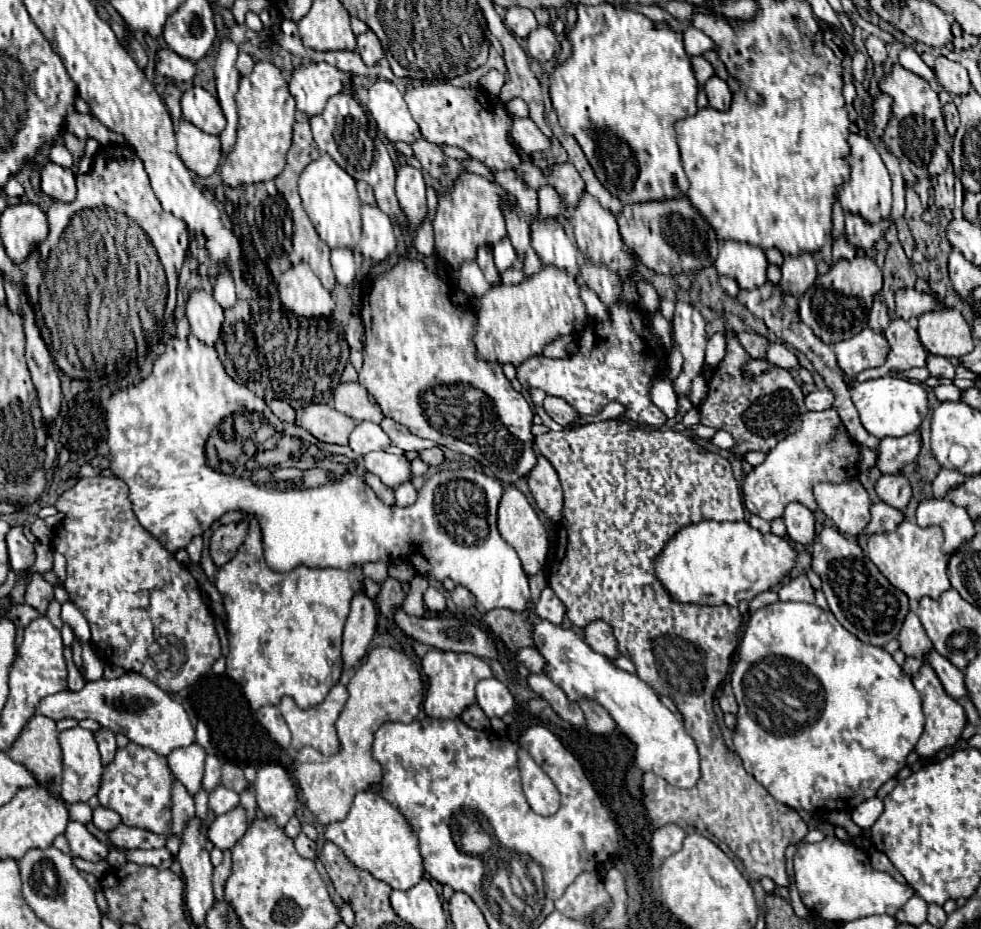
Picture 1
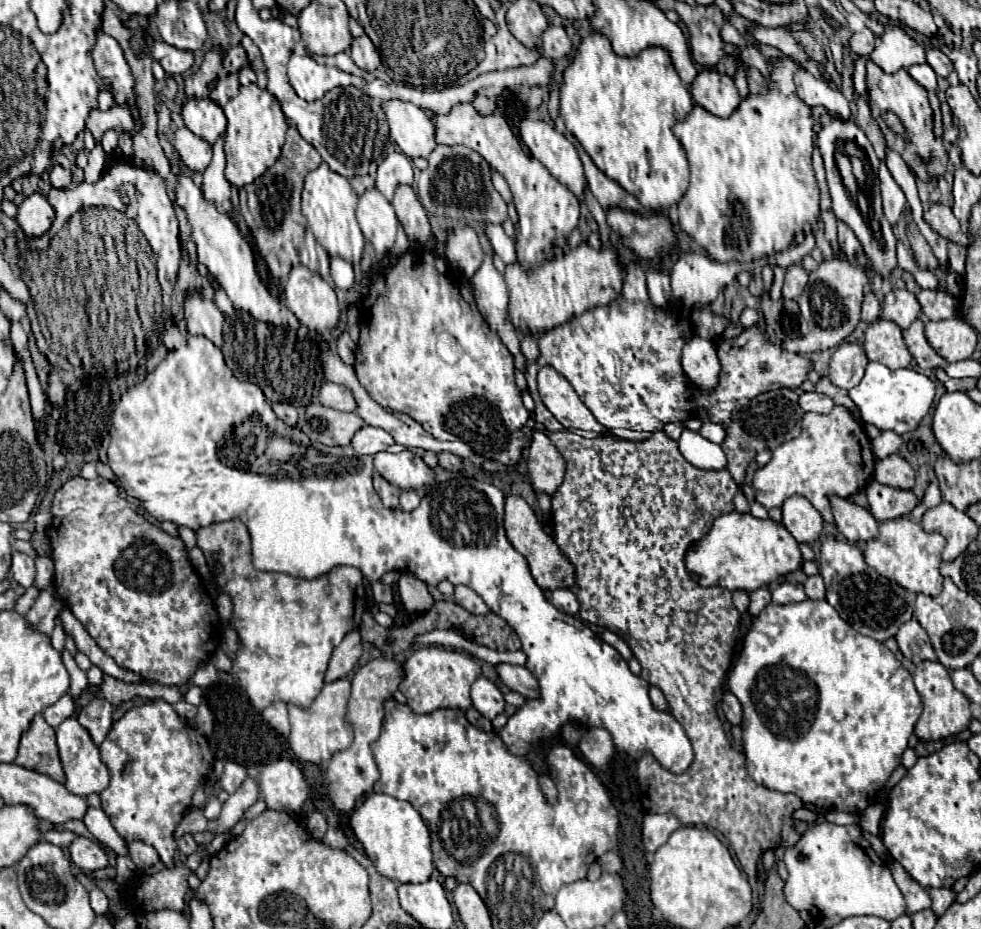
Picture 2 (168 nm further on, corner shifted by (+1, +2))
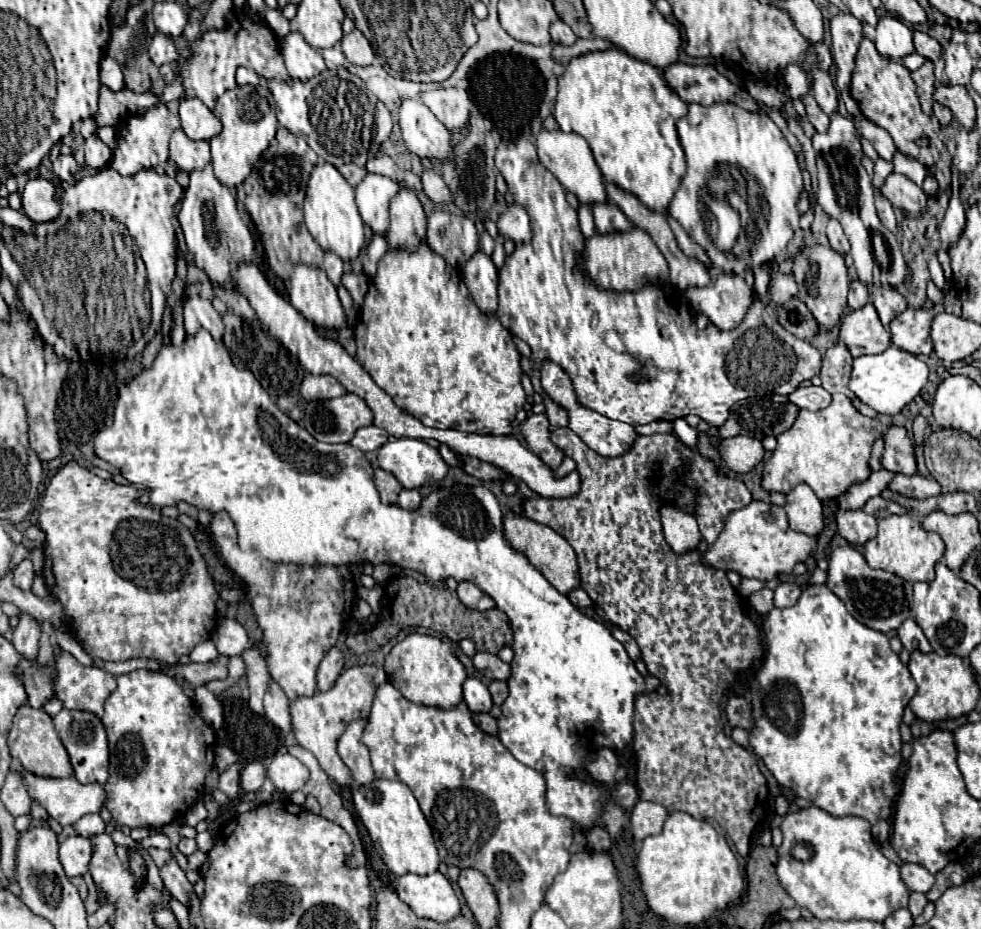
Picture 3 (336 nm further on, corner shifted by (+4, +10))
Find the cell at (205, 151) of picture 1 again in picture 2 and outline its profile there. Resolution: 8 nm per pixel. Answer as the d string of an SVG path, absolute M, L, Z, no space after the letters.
M180 127L174 133L174 149L180 155L182 163L196 173L204 173L212 159L212 147L204 139L196 137L190 129Z

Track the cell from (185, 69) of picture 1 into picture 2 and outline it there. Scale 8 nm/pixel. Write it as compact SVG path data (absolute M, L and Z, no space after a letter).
M158 41L152 49L152 57L162 65L166 75L176 77L186 73L194 65L194 53L192 51L182 51L176 49L164 41Z

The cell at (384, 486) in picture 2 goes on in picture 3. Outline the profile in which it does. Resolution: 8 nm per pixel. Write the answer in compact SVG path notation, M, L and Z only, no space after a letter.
M375 469L375 487L381 493L383 503L397 503L397 495L403 489L399 485L399 481L391 473L387 473L383 469Z

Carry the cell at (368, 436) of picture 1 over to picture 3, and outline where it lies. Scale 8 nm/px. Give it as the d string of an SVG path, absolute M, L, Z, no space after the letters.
M367 425L367 427L357 429L357 433L351 439L351 445L367 453L367 451L379 449L383 443L387 443L387 439L389 439L389 433L385 433L385 429L375 427L375 425Z

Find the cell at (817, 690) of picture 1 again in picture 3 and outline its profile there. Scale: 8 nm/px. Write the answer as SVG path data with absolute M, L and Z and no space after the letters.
M825 585L803 589L793 607L773 607L763 619L761 635L765 657L745 693L753 717L753 729L749 733L753 753L763 759L779 785L789 787L795 795L813 801L831 815L859 815L869 823L889 819L897 795L893 775L901 763L903 745L899 725L905 707L917 693L907 665L893 653L889 639L857 623L841 599Z

